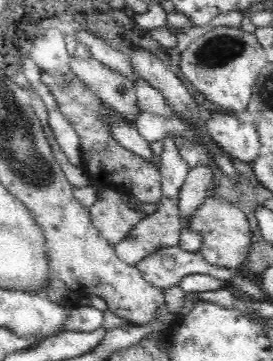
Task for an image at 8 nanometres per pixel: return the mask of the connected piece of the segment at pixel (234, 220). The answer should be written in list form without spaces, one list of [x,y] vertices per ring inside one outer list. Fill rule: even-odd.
[[[208,195],[201,207],[193,213],[188,229],[202,235],[200,253],[211,265],[239,269],[239,267],[245,266],[249,253],[255,249],[252,247],[254,235],[248,217],[242,209],[224,197]]]

